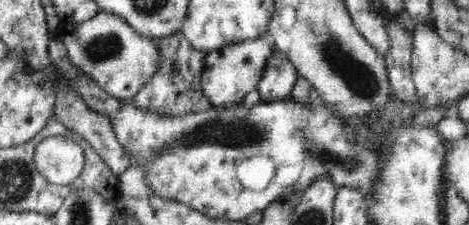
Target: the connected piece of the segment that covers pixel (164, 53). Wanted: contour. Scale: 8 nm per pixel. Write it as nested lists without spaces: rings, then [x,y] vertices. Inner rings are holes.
[[[180,30],[157,39],[160,64],[153,77],[129,100],[144,112],[160,112],[166,116],[180,116],[188,112],[204,112],[211,108],[201,87],[201,72],[207,52],[195,49]]]

